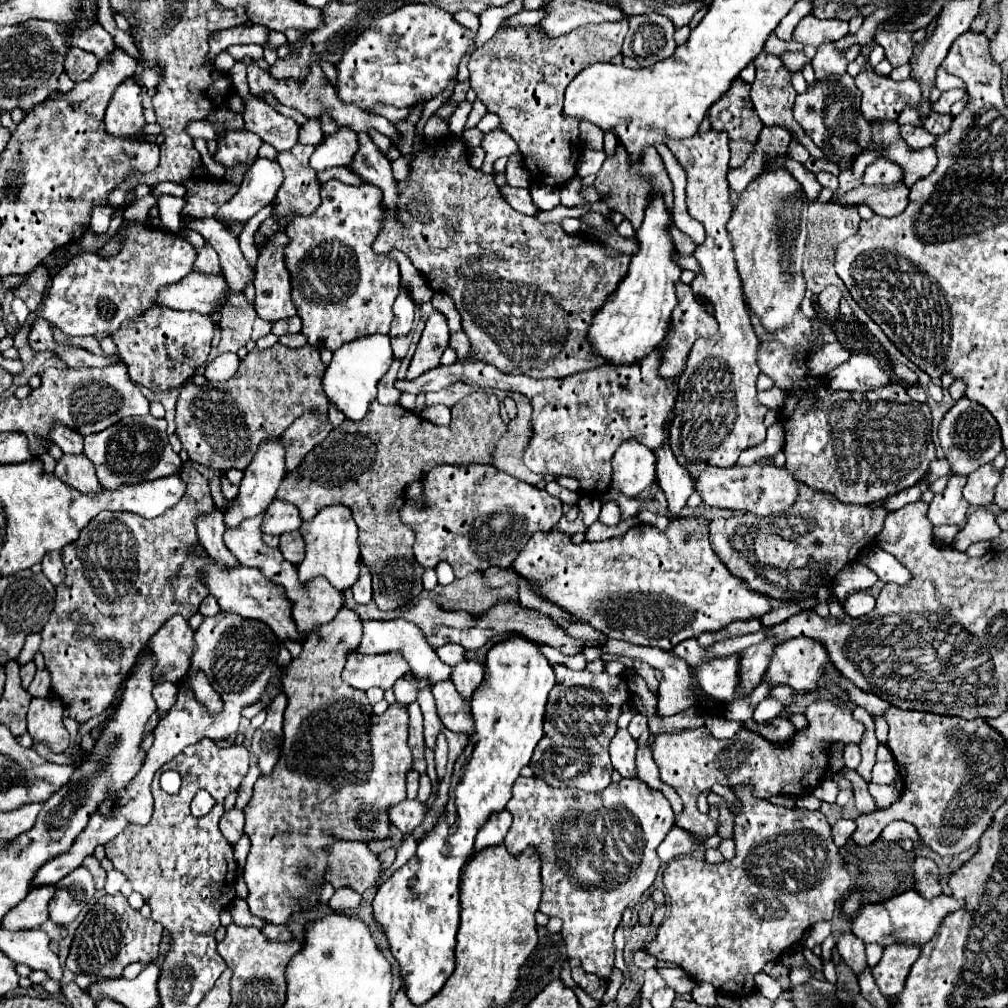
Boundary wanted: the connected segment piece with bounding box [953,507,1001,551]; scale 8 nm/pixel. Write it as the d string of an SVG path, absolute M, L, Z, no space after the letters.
M977 507L971 511L967 525L957 533L953 547L959 551L967 551L971 543L991 541L999 537L999 533L1001 533L1001 527L997 524L993 511L989 511L987 507Z

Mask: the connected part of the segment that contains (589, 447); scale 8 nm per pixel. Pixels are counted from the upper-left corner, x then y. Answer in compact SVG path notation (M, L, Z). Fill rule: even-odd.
M655 349L649 357L631 367L597 367L563 379L543 381L527 375L505 375L489 363L455 361L451 365L433 367L413 381L395 381L395 389L419 395L441 391L443 387L463 381L481 389L497 387L527 395L533 405L533 433L523 451L525 465L539 475L557 473L573 477L579 481L583 497L601 499L611 485L611 457L623 441L637 439L651 451L657 451L669 439L665 425L669 423L669 415L679 395L679 377L663 379L659 375L661 353L663 349Z

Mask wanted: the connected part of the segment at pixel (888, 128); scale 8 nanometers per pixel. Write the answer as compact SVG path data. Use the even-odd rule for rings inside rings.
M869 123L871 125L871 145L865 151L877 151L881 157L897 163L903 169L903 181L911 187L917 179L927 177L935 165L937 155L933 147L911 149L899 135L899 123Z

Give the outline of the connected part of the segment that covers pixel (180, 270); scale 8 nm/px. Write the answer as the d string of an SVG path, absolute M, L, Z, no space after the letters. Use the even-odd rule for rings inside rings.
M127 221L121 251L111 257L83 253L55 275L43 317L67 335L113 335L121 323L155 305L155 291L177 283L193 271L197 249L163 227Z

